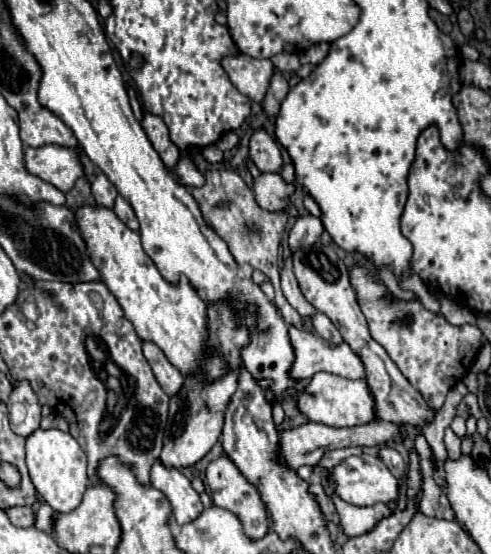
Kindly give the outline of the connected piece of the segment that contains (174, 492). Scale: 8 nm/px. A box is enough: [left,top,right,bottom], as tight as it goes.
[151,460,203,524]

